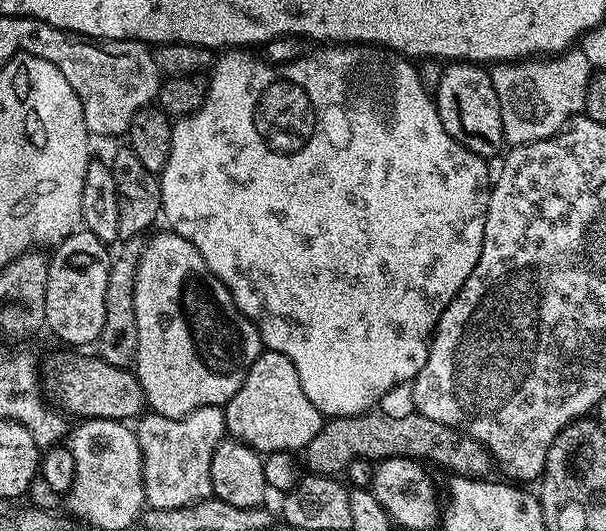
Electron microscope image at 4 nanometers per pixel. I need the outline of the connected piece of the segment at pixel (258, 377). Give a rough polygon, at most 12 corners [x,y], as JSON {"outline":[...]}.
{"outline":[[267,349],[223,409],[260,455],[303,451],[325,418]]}

